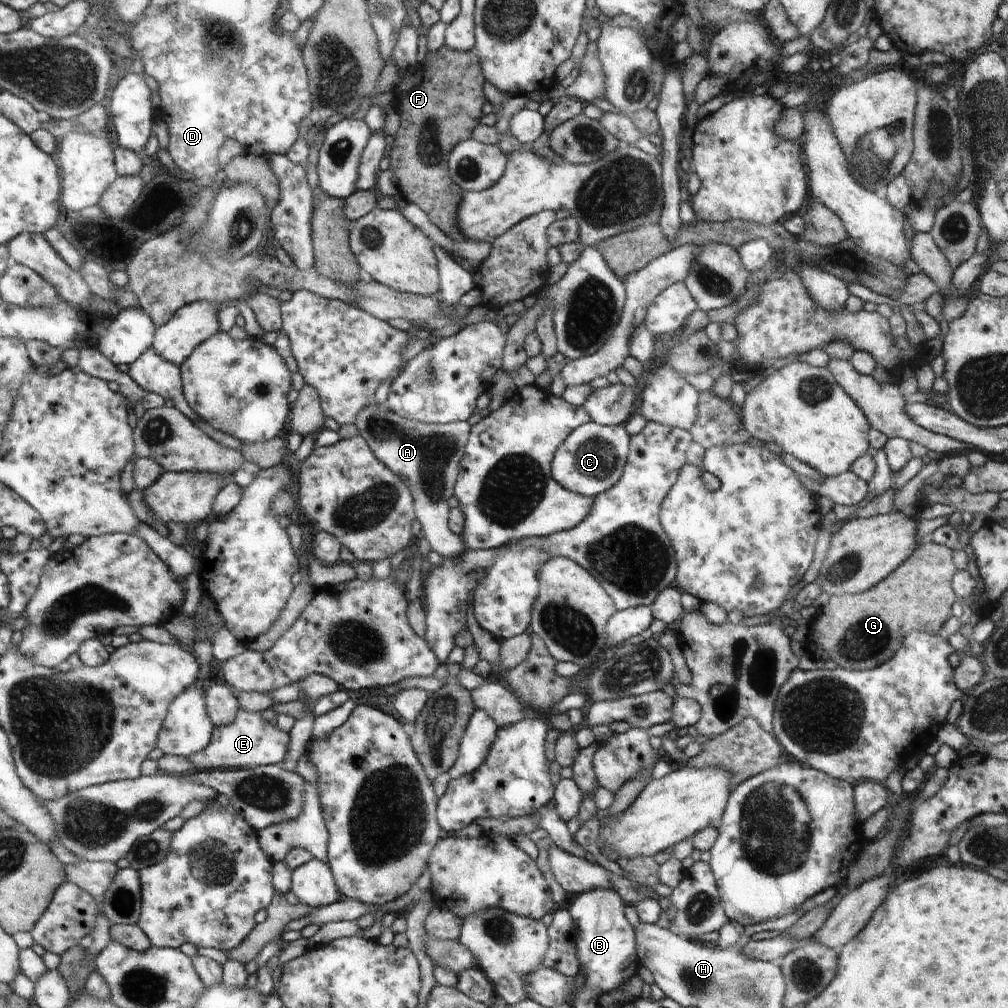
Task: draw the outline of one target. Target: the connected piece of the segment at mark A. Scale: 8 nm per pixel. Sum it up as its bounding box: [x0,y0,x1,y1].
[356,402,471,560]

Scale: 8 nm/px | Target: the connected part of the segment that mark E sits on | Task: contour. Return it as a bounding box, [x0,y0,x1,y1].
[186,708,290,771]

